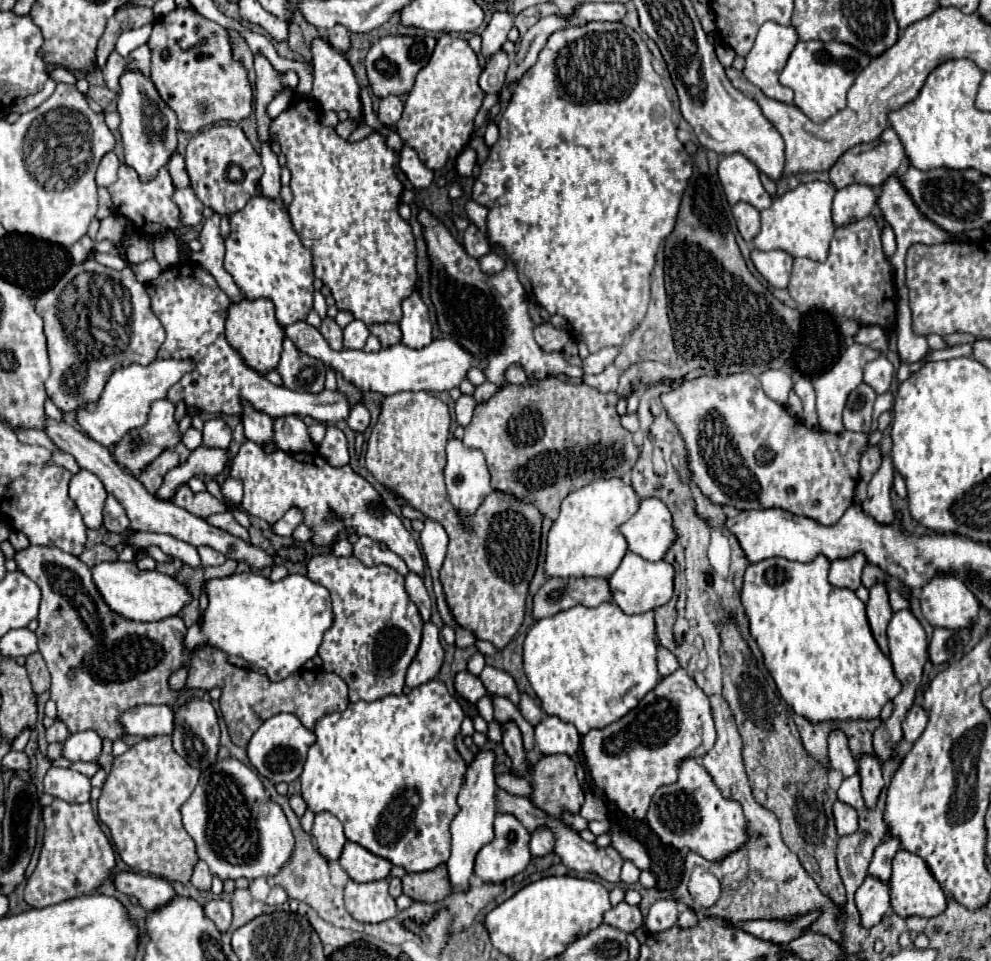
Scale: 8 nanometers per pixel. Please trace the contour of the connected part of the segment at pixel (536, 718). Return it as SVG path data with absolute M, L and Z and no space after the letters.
M520 694L520 704L518 704L518 710L522 712L522 716L532 724L532 726L536 726L542 718L544 718L544 712L542 712L542 708L528 696L528 694Z

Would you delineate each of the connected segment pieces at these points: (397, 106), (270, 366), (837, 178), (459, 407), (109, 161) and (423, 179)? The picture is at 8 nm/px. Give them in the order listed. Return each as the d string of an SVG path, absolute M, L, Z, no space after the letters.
M386 96L386 98L382 98L382 102L380 102L380 108L378 108L378 120L382 122L382 124L386 124L386 126L394 126L398 120L400 120L400 116L402 116L402 102L400 102L400 98L398 96Z
M242 300L240 304L232 304L226 318L226 340L230 340L230 346L254 368L256 372L262 372L262 376L270 370L276 370L280 354L282 354L282 342L284 342L284 330L276 322L274 306L270 300Z
M886 128L878 140L868 142L868 144L858 144L858 146L846 150L838 158L838 162L830 168L830 182L834 184L836 190L846 188L850 184L866 184L872 188L882 186L884 180L890 178L904 160L906 160L906 154L904 154L904 148L902 148L896 132L892 128Z
M462 396L462 398L456 402L456 422L458 422L460 426L468 426L474 408L476 408L476 400L474 400L472 396Z
M108 152L108 154L102 158L100 166L98 166L98 172L96 172L96 184L108 188L108 186L116 180L118 166L120 166L120 162L118 162L116 154L114 154L114 152Z
M404 146L404 150L400 152L400 170L406 174L406 178L414 186L414 190L428 188L430 182L432 182L432 178L434 178L434 172L428 170L418 160L418 154L412 148L408 148L408 146Z

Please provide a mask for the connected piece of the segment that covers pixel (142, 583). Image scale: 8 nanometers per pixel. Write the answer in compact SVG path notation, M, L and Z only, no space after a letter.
M102 562L92 568L92 576L94 576L94 582L96 582L102 598L106 600L106 604L114 612L118 612L130 620L158 622L162 618L176 616L186 604L192 602L192 594L188 590L186 582L180 582L178 578L160 574L156 570L142 572L136 568L134 562L130 562L130 564L128 562Z

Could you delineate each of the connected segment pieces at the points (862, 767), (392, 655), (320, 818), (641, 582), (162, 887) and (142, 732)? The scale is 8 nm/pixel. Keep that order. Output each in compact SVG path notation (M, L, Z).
M862 754L856 760L858 764L858 776L860 776L860 788L862 788L862 798L866 802L866 806L874 806L878 800L880 790L884 788L884 780L882 780L882 770L880 770L880 762L870 756L870 754Z
M332 554L328 556L314 556L308 560L308 578L312 582L322 584L332 594L332 608L334 608L334 624L324 634L322 646L318 650L318 656L324 662L324 670L338 674L350 690L350 702L372 702L380 700L388 694L402 694L404 690L404 676L414 660L420 638L422 638L422 618L416 608L416 604L408 598L404 590L404 576L400 576L394 568L386 564L378 566L364 566L356 556L348 558L336 558Z
M330 812L316 814L310 834L318 840L320 854L326 860L338 860L340 858L342 848L346 844L346 836L344 836L342 822L334 814L330 814Z
M626 552L618 570L610 576L610 588L614 602L622 608L624 614L642 614L648 610L656 610L672 598L674 592L674 568L664 562L648 562L634 552Z
M120 872L114 878L114 884L120 892L138 898L140 906L146 912L154 912L154 908L162 908L162 904L168 904L176 896L176 890L168 880L148 874Z
M138 706L126 710L118 722L124 734L150 738L158 734L172 734L174 728L174 708L170 706Z

